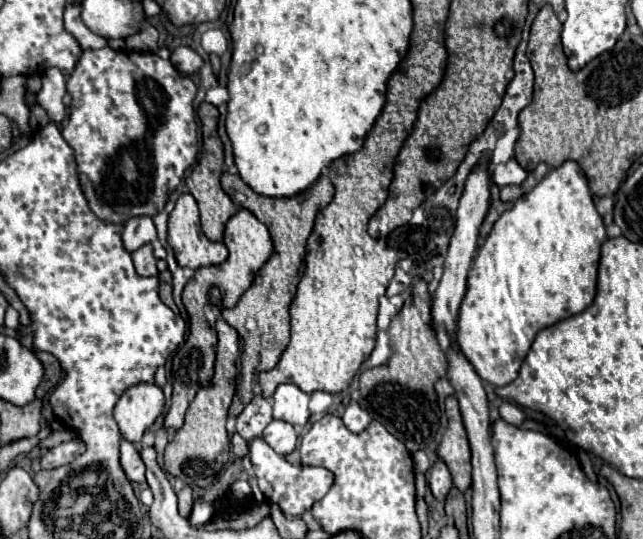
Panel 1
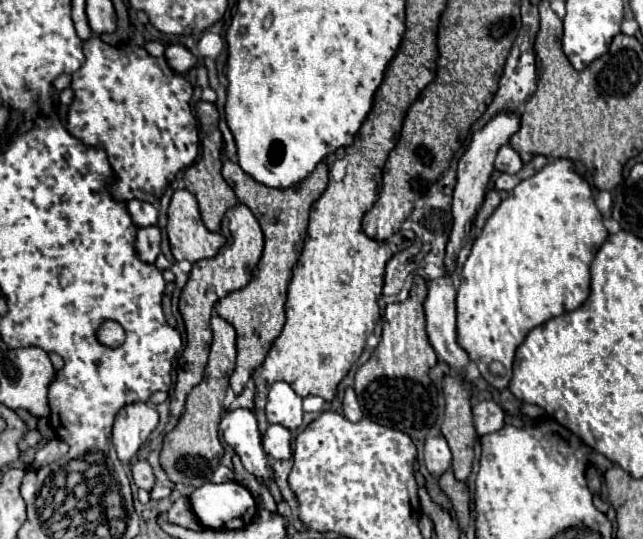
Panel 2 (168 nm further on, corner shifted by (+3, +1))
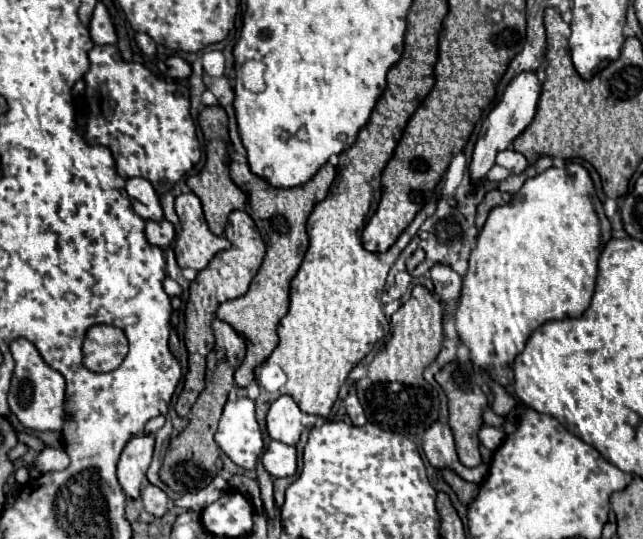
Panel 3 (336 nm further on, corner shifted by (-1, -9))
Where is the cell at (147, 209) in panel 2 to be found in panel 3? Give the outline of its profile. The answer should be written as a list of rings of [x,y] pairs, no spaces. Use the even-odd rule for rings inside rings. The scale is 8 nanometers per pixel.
[[[130,178],[126,182],[126,192],[128,192],[128,196],[132,200],[132,208],[138,216],[142,216],[144,220],[154,220],[154,222],[158,222],[158,218],[164,218],[162,208],[160,208],[160,198],[148,180]]]

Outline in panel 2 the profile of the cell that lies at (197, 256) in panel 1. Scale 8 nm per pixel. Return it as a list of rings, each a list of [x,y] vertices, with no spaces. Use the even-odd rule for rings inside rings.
[[[176,190],[168,208],[168,238],[170,238],[170,246],[172,246],[172,254],[176,260],[188,260],[188,262],[198,262],[202,258],[214,258],[218,254],[218,250],[224,246],[226,238],[218,232],[210,232],[198,212],[198,202],[194,198],[194,194],[190,194],[188,190]]]

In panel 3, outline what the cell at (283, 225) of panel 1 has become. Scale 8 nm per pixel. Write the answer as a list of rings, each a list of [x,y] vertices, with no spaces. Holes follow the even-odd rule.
[[[230,164],[230,178],[234,184],[240,184],[242,190],[248,194],[248,206],[246,212],[252,216],[256,222],[262,238],[266,240],[266,256],[262,262],[260,272],[254,276],[250,290],[234,300],[228,300],[220,304],[216,316],[224,322],[228,322],[244,340],[246,340],[246,358],[236,370],[236,386],[246,388],[254,378],[256,370],[260,364],[266,362],[266,358],[272,354],[272,350],[278,346],[278,332],[276,326],[280,318],[286,316],[288,304],[290,304],[290,280],[296,276],[296,270],[302,262],[302,256],[308,248],[308,232],[306,232],[306,222],[312,212],[312,208],[326,198],[328,188],[334,180],[336,168],[332,164],[324,164],[316,176],[312,176],[306,184],[296,186],[296,188],[274,188],[268,186],[266,180],[254,176],[248,168],[248,164]],[[312,190],[318,190],[318,200]]]

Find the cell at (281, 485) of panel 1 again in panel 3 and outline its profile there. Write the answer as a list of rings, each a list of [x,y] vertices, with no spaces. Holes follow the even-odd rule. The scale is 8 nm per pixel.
[[[238,398],[236,402],[228,402],[224,406],[224,414],[220,418],[220,426],[216,432],[216,442],[222,448],[222,452],[240,468],[254,470],[256,468],[256,458],[262,452],[262,432],[260,426],[254,418],[254,400],[250,398]]]

